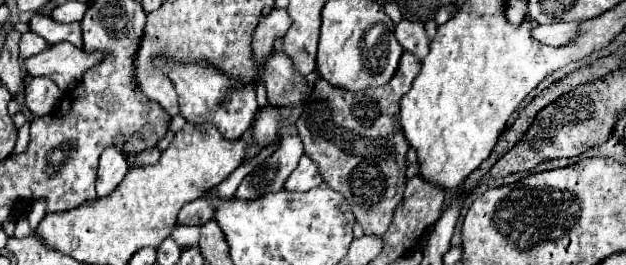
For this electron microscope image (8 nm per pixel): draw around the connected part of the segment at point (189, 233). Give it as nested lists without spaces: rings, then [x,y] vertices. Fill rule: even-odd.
[[[177,225],[173,229],[171,237],[175,237],[175,241],[179,241],[179,245],[183,245],[183,247],[195,247],[199,243],[199,229],[201,229],[199,225],[195,225],[195,227]]]

